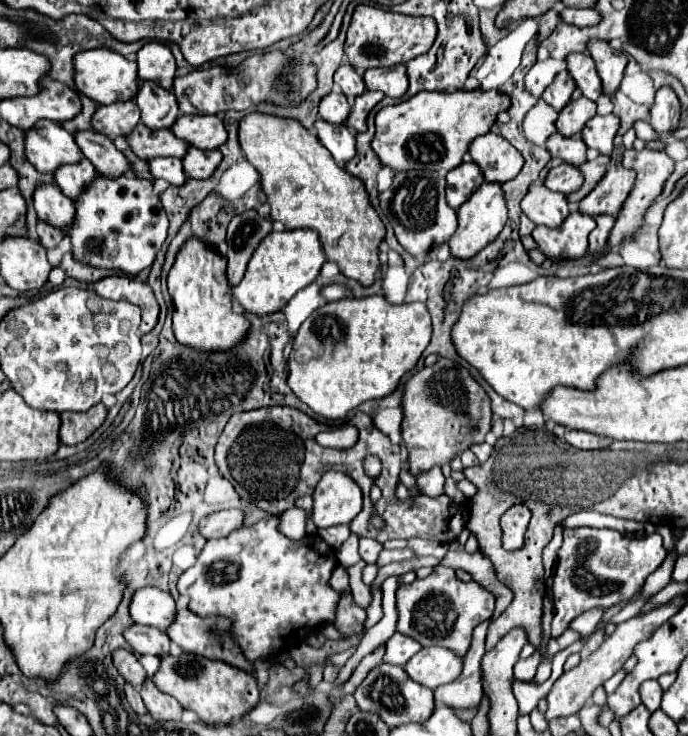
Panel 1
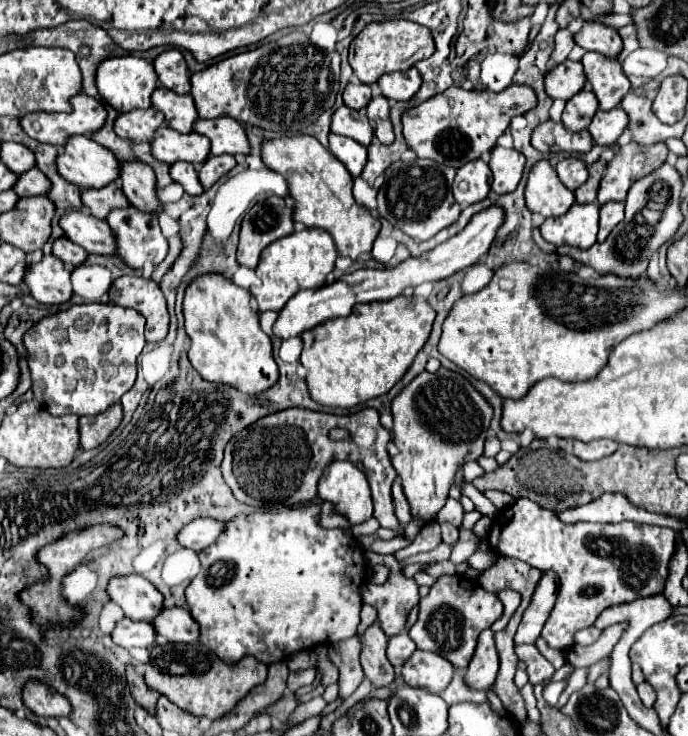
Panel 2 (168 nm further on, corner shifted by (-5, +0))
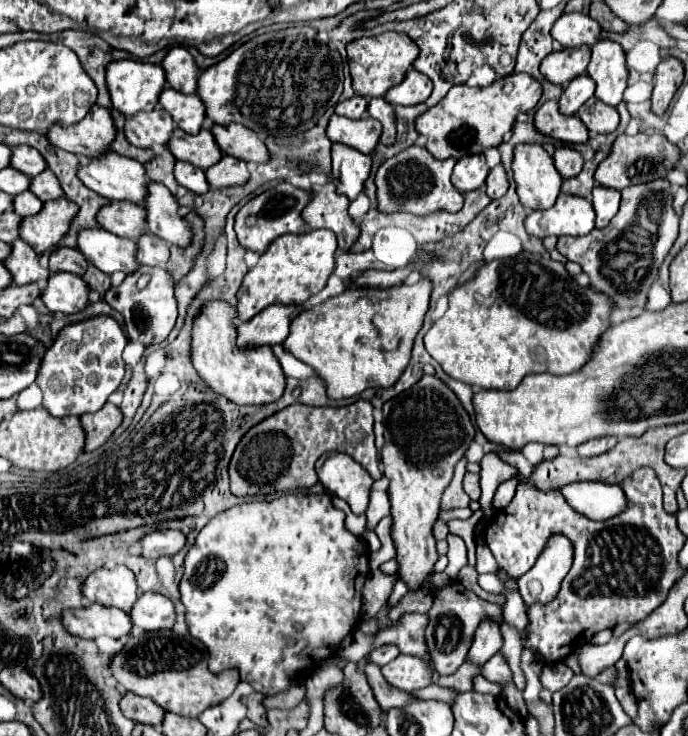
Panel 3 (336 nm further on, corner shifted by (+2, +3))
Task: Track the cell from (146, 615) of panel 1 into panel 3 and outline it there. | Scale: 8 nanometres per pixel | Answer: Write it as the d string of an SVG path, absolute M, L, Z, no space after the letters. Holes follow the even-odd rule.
M116 566L112 570L100 568L92 572L84 580L82 594L96 604L114 606L124 612L130 612L140 596L140 590L136 586L134 572L126 566Z

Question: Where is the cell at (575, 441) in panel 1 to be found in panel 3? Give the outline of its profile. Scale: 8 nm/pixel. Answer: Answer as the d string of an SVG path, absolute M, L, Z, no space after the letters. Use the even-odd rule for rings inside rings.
M612 436L594 438L588 440L588 442L584 442L584 444L580 444L576 448L576 452L578 452L578 456L600 456L600 454L608 452L616 442L618 440Z

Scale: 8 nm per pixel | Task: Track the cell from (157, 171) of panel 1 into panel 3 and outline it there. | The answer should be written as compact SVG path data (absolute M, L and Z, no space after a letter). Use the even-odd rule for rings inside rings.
M176 162L174 178L180 186L184 186L186 190L190 190L194 194L204 194L210 190L210 186L204 178L204 170L200 170L188 162Z

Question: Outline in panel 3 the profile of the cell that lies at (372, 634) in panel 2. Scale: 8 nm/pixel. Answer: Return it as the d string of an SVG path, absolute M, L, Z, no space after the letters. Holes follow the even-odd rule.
M368 662L366 668L364 668L364 674L366 674L368 684L370 684L372 692L376 694L376 700L378 700L378 704L382 706L382 710L400 708L400 706L406 706L406 704L412 700L412 696L410 696L408 692L400 692L398 688L388 686L388 682L384 680L378 664Z

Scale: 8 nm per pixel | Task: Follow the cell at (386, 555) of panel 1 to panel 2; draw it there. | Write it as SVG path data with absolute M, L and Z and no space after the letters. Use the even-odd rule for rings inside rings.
M431 523L427 529L419 531L419 535L415 537L415 541L413 541L409 547L397 551L395 557L397 557L399 561L403 561L405 557L413 555L413 551L415 551L415 553L431 551L431 549L435 549L439 543L441 543L441 529L439 529L439 523Z

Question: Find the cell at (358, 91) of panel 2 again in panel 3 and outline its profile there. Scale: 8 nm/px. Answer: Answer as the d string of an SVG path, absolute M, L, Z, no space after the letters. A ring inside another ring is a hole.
M352 96L344 102L338 102L336 104L336 114L340 116L348 116L348 118L362 118L362 114L366 112L366 106L368 106L368 100L364 96Z

